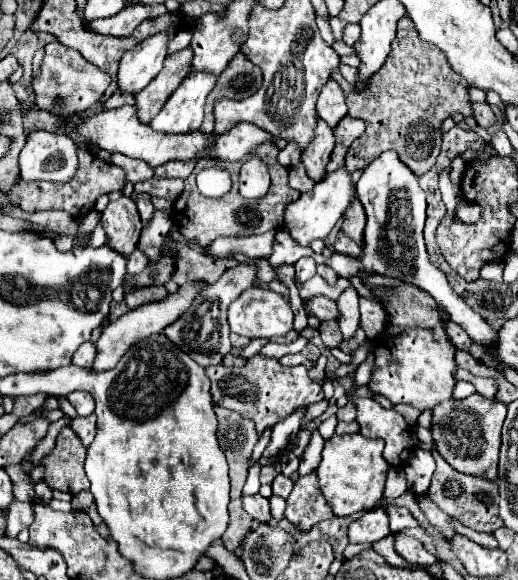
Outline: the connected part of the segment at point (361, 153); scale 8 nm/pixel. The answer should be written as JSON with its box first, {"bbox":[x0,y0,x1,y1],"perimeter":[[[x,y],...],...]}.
{"bbox":[347,16,473,176],"perimeter":[[[403,16],[399,20],[397,40],[391,44],[391,54],[379,72],[371,76],[369,88],[347,96],[349,116],[363,118],[367,124],[365,134],[361,134],[347,150],[347,168],[365,168],[381,152],[393,148],[415,176],[423,176],[435,164],[441,150],[441,122],[453,112],[473,116],[467,88],[467,80],[449,66],[447,56],[435,48],[435,44],[423,42],[415,32],[415,24],[409,22],[409,16]]]}

